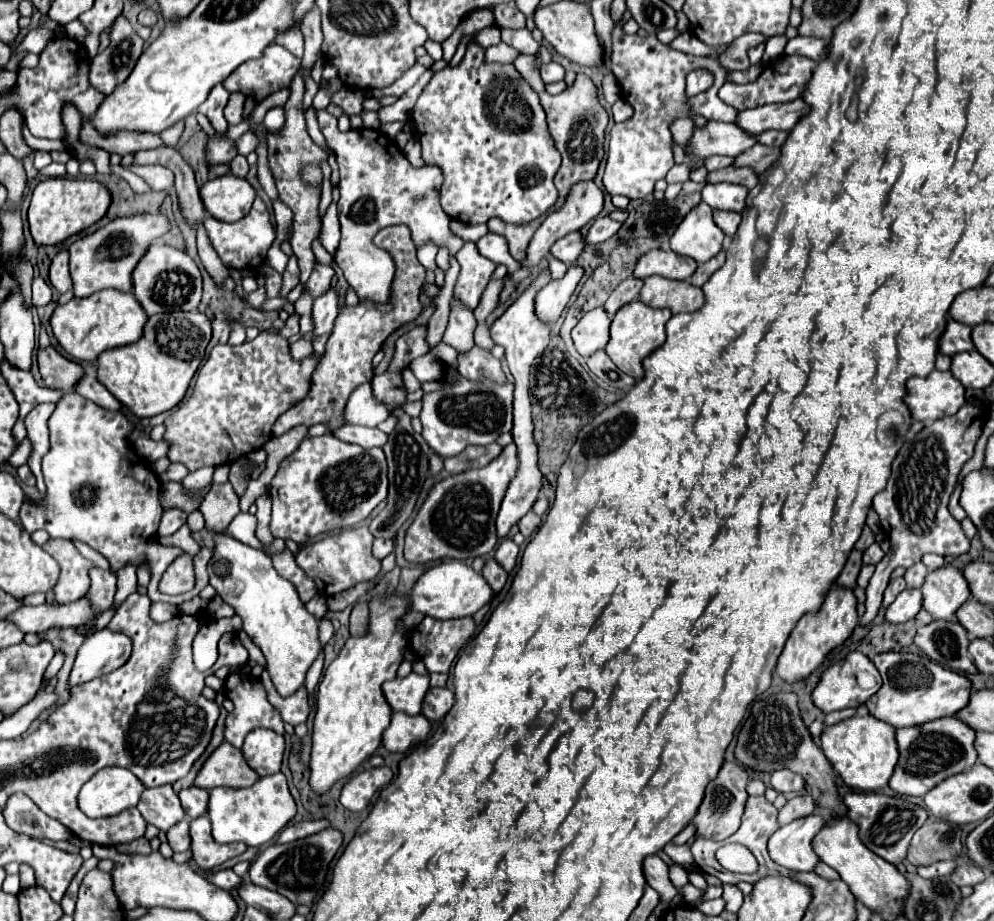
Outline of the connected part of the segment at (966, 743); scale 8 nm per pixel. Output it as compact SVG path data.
M956 716L938 718L920 726L898 728L896 740L900 750L900 760L896 764L894 776L890 778L890 788L906 796L924 796L928 790L932 790L948 776L972 768L978 758L978 752L974 748L974 738L976 732Z

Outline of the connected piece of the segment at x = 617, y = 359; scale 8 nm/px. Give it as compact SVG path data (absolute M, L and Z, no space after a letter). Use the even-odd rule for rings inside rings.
M634 300L626 306L622 306L610 326L610 342L606 344L606 354L612 358L612 362L626 374L630 374L636 380L642 380L644 370L642 370L642 360L654 352L658 346L664 344L666 340L666 332L664 326L670 320L670 312L666 308L662 310L654 310L650 306L646 306L640 300Z

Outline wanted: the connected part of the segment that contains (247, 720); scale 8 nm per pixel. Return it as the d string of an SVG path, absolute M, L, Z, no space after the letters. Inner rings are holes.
M252 696L252 700L234 700L234 710L226 718L226 742L240 748L246 734L254 728L270 728L276 734L284 734L284 722L266 696Z

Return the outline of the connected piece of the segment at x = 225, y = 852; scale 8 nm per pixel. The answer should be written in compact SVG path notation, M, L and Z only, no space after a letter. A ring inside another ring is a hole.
M208 816L190 820L190 836L192 836L194 862L202 870L224 864L226 860L246 852L246 844L218 844L212 838L212 824L210 824Z

